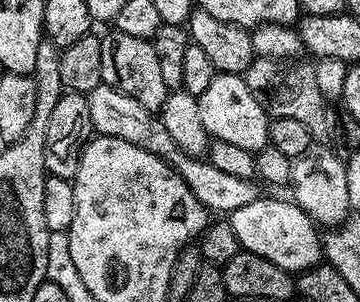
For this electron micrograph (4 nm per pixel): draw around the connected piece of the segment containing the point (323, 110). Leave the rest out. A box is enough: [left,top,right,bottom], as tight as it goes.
[244,57,339,143]

